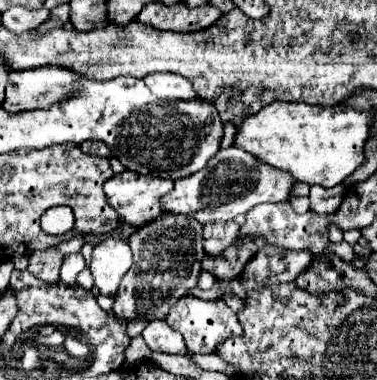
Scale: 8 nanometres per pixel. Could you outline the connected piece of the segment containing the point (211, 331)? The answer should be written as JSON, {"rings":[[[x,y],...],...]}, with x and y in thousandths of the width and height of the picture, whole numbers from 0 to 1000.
{"rings":[[[507,776],[480,787],[480,797],[469,797],[459,818],[448,818],[443,855],[485,882],[501,929],[533,929],[533,934],[570,929],[581,903],[592,903],[602,887],[645,882],[623,818],[613,818],[592,792],[544,792],[544,787],[507,782]]]}

